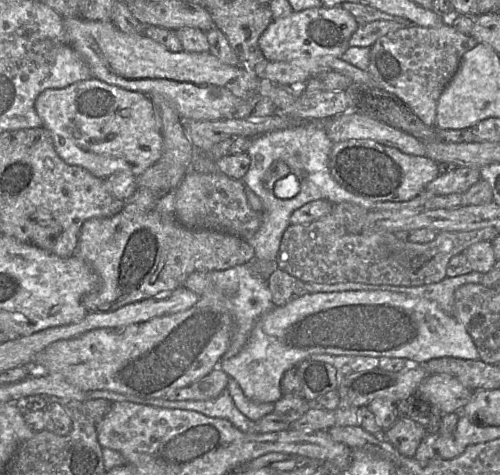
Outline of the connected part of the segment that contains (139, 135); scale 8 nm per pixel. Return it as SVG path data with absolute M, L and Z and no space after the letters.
M90 78L65 88L44 90L35 101L35 110L51 133L57 154L97 178L120 171L138 176L162 157L163 136L157 110L144 93Z

